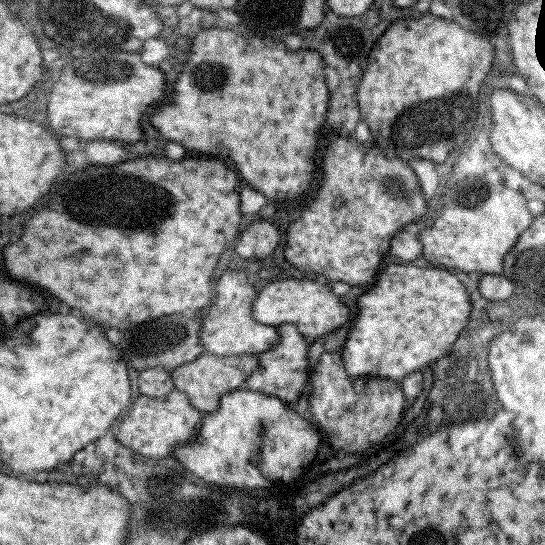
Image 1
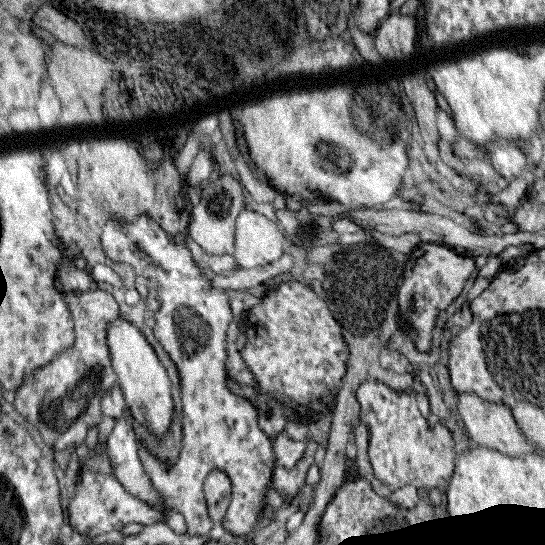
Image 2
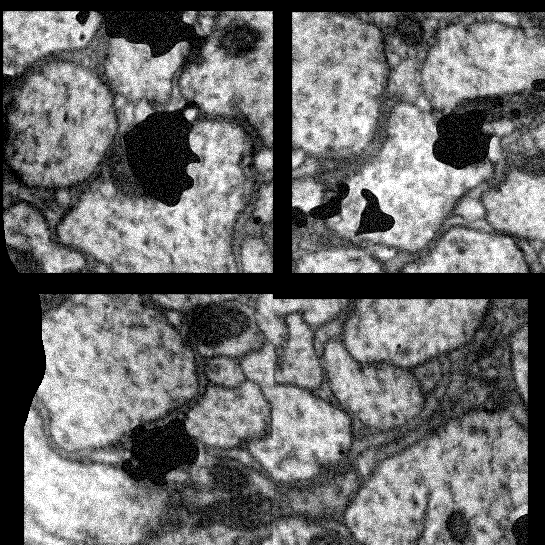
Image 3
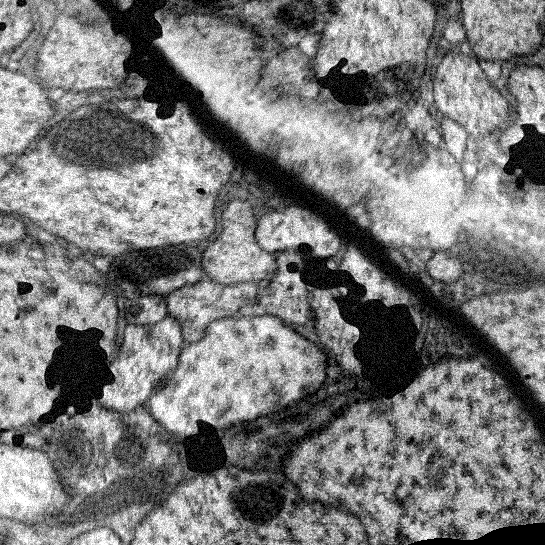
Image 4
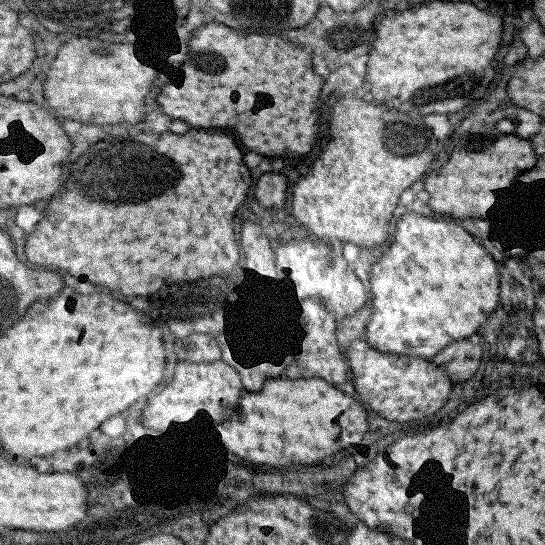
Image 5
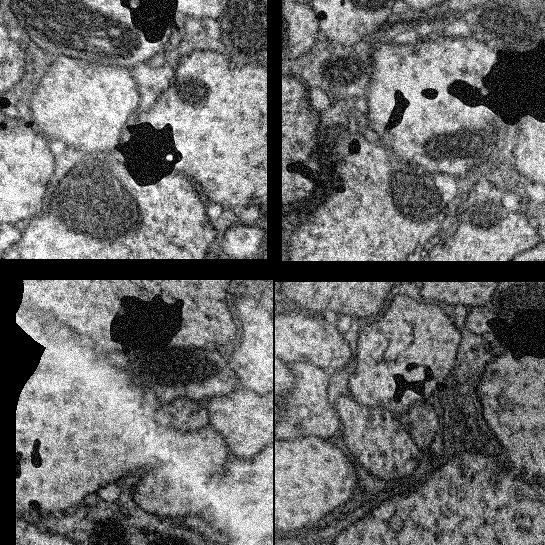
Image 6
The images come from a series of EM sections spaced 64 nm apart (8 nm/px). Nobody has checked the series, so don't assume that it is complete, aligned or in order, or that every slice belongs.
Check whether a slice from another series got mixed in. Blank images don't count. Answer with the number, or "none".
2

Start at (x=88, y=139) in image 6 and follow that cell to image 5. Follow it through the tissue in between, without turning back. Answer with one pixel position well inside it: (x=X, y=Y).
(x=98, y=83)

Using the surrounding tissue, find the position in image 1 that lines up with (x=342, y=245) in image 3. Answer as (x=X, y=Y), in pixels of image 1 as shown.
(x=295, y=277)

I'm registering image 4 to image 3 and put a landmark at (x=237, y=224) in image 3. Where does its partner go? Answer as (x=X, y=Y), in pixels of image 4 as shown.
(x=228, y=190)

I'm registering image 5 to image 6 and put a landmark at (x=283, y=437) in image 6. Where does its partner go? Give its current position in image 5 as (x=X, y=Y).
(x=291, y=377)

